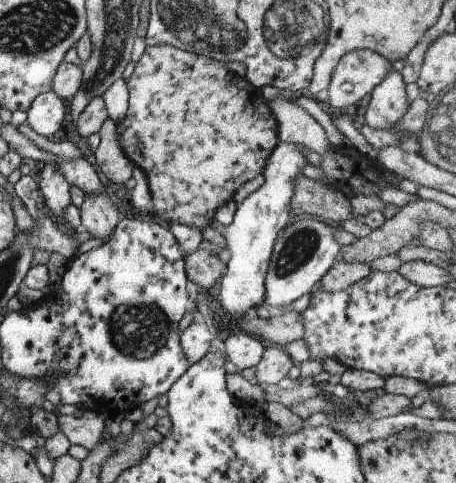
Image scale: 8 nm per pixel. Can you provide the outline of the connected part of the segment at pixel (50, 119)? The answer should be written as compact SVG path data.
M53 90L38 95L27 109L27 125L43 137L52 137L63 121L64 103Z

